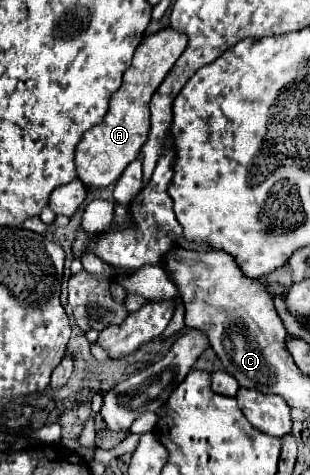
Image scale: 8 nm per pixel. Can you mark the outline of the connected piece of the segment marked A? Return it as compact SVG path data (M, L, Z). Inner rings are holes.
M171 27L161 29L143 39L133 55L131 67L123 75L123 85L113 93L109 101L109 111L103 121L91 127L77 145L75 163L77 163L77 177L87 187L107 187L115 183L125 167L135 161L141 153L143 143L149 135L149 101L169 69L175 65L177 57L185 51L187 37L181 31Z

